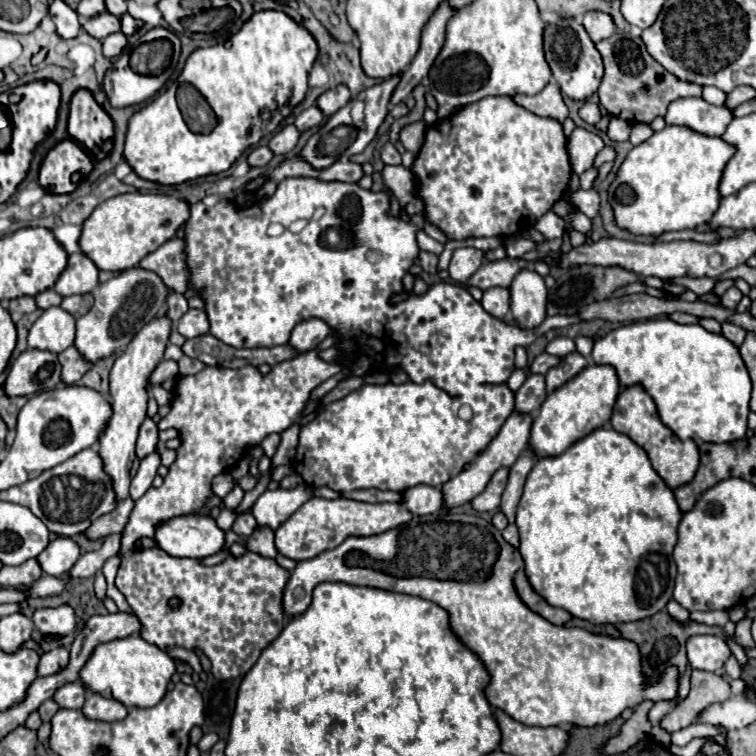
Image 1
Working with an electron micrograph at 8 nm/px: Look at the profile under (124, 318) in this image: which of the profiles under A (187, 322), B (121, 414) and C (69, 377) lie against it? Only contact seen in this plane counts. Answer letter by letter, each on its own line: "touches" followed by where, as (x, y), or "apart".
A: apart
B: touches (135, 335)
C: touches (81, 356)

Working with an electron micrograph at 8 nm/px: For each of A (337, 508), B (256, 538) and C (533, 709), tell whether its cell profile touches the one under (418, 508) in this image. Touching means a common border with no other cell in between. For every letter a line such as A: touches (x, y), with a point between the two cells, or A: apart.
A: touches (406, 508)
B: apart
C: touches (426, 514)

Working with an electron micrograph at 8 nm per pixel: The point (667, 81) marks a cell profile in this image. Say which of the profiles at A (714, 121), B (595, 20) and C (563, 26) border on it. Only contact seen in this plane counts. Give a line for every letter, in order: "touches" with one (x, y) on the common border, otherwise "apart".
A: touches (679, 98)
B: touches (607, 37)
C: touches (602, 65)

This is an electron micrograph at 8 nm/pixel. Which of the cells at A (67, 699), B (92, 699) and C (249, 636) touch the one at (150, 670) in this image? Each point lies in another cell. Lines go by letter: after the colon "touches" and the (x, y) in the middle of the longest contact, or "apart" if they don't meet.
A: touches (83, 685)
B: touches (109, 698)
C: touches (150, 642)

